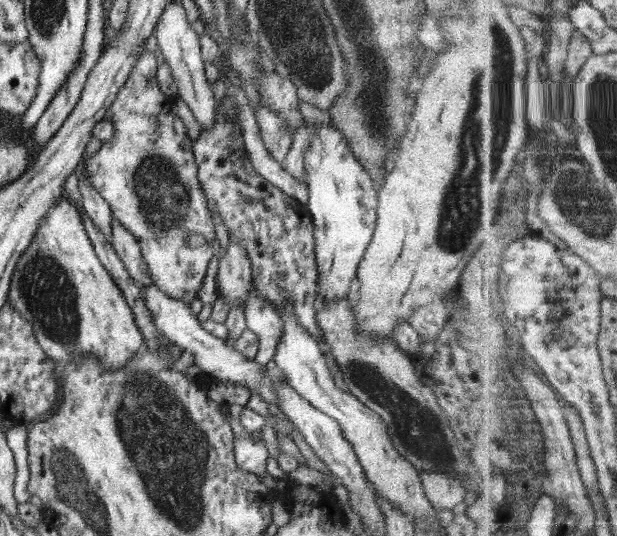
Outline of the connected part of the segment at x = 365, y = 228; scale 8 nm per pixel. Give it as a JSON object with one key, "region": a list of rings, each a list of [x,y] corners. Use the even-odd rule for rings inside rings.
{"region":[[[321,124],[316,136],[311,139],[304,155],[305,182],[308,189],[308,204],[306,208],[314,223],[314,236],[316,241],[315,255],[317,256],[317,269],[320,279],[317,281],[319,290],[318,298],[322,303],[333,305],[337,300],[346,298],[348,288],[354,278],[364,256],[364,251],[373,237],[377,219],[377,192],[375,182],[355,157],[349,145],[336,128],[330,124]]]}

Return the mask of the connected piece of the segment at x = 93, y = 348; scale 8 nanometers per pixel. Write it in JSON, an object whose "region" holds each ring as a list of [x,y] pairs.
{"region":[[[62,197],[56,201],[56,204],[47,212],[45,219],[41,220],[38,230],[36,230],[35,239],[28,245],[28,248],[24,249],[22,256],[16,263],[14,274],[10,283],[9,295],[6,304],[10,305],[16,312],[20,313],[20,316],[24,317],[32,324],[34,337],[38,341],[39,345],[44,349],[44,352],[50,359],[58,360],[58,362],[64,362],[64,364],[72,364],[78,358],[96,358],[98,363],[101,364],[102,369],[119,369],[122,368],[128,361],[135,360],[137,352],[140,348],[146,347],[146,341],[140,329],[135,323],[135,316],[130,308],[130,305],[126,302],[123,292],[118,288],[118,285],[112,280],[111,274],[104,268],[104,265],[98,260],[96,256],[92,241],[88,238],[86,229],[84,228],[81,216],[79,215],[77,206],[68,198]]]}

